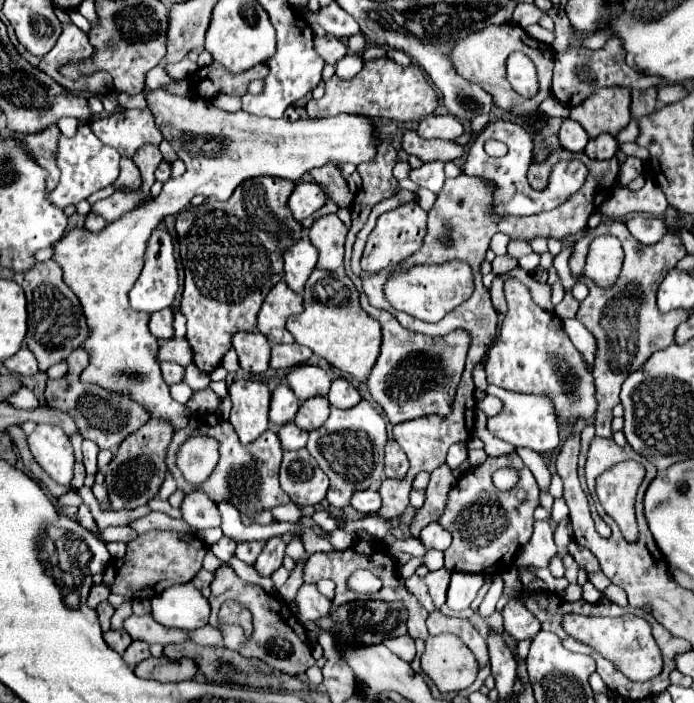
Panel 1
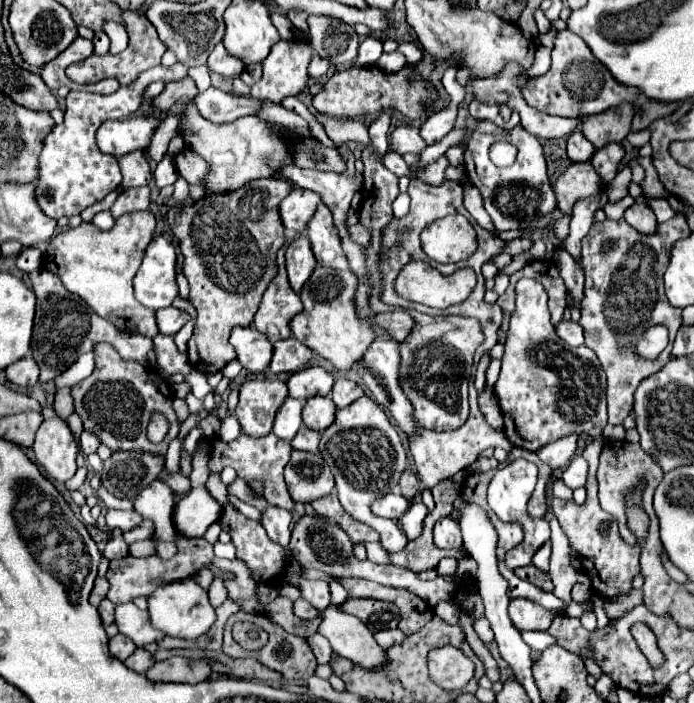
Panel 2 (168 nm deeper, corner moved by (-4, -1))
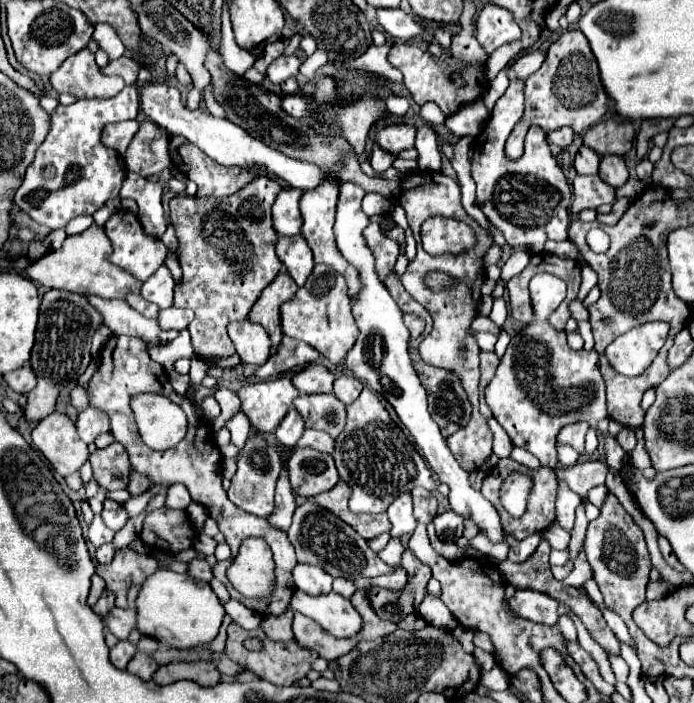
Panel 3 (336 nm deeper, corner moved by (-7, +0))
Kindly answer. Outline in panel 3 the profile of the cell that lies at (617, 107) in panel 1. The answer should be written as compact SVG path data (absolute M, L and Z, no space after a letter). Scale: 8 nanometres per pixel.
M609 117L585 133L583 145L593 149L599 157L605 155L623 157L625 153L631 151L633 139L635 139L635 127L631 123Z

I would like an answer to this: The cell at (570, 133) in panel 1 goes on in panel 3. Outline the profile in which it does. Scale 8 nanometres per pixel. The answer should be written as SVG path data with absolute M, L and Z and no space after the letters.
M583 145L575 157L575 171L579 175L597 175L599 173L597 169L599 169L599 155Z

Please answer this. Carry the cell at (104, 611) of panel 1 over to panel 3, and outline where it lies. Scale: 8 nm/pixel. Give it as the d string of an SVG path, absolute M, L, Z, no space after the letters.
M105 589L103 591L103 595L99 597L99 601L95 603L95 607L93 607L93 611L97 613L97 615L105 615L107 611L111 611L115 607L115 595L109 591L109 589Z

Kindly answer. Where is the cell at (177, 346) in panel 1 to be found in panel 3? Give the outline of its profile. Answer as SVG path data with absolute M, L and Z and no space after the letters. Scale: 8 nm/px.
M49 289L41 301L39 313L39 329L35 349L31 353L31 367L35 369L37 385L31 393L27 393L25 417L29 421L41 421L49 413L55 411L55 401L63 387L71 383L71 375L81 375L91 361L91 337L95 329L101 325L101 315L77 293Z

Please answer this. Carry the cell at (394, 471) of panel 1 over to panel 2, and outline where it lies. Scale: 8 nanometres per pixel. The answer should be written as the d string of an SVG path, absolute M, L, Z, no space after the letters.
M404 470L402 472L402 476L400 476L400 488L402 488L404 498L408 498L410 502L418 496L420 482L418 482L418 478L416 478L416 474L412 470Z

